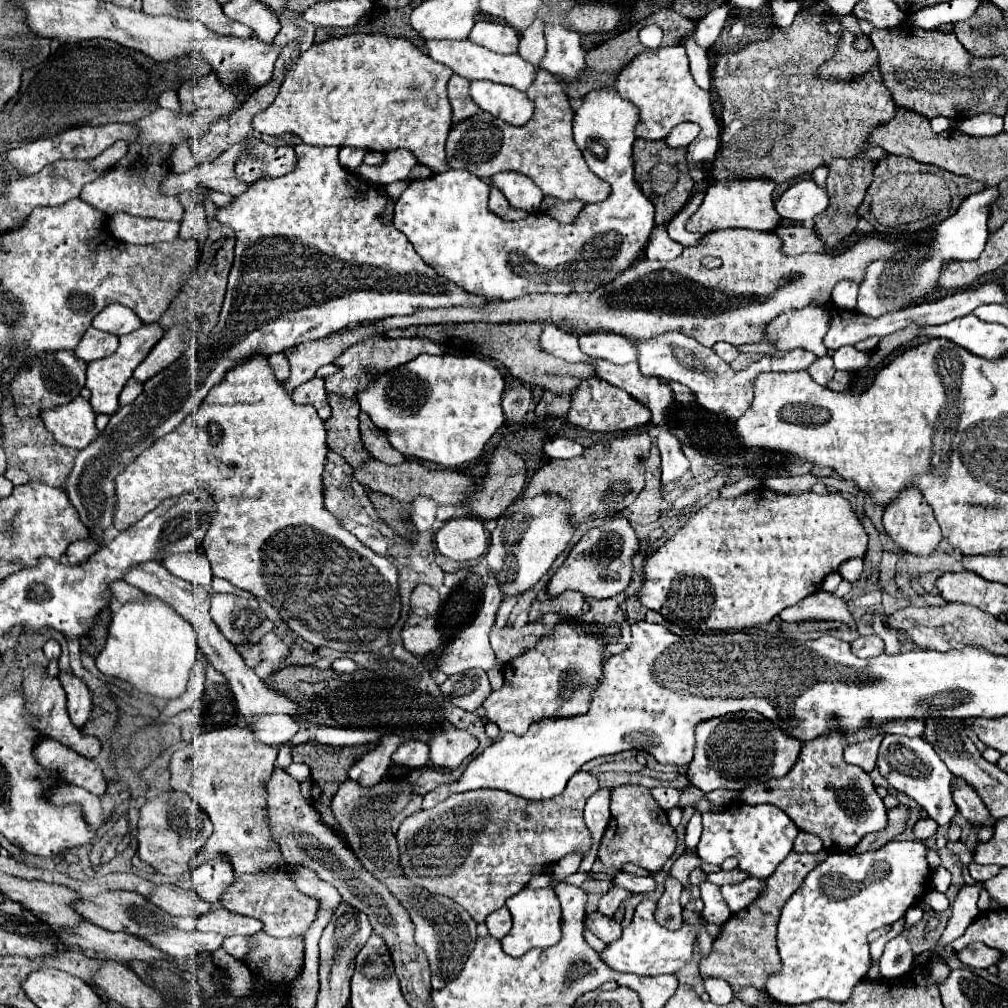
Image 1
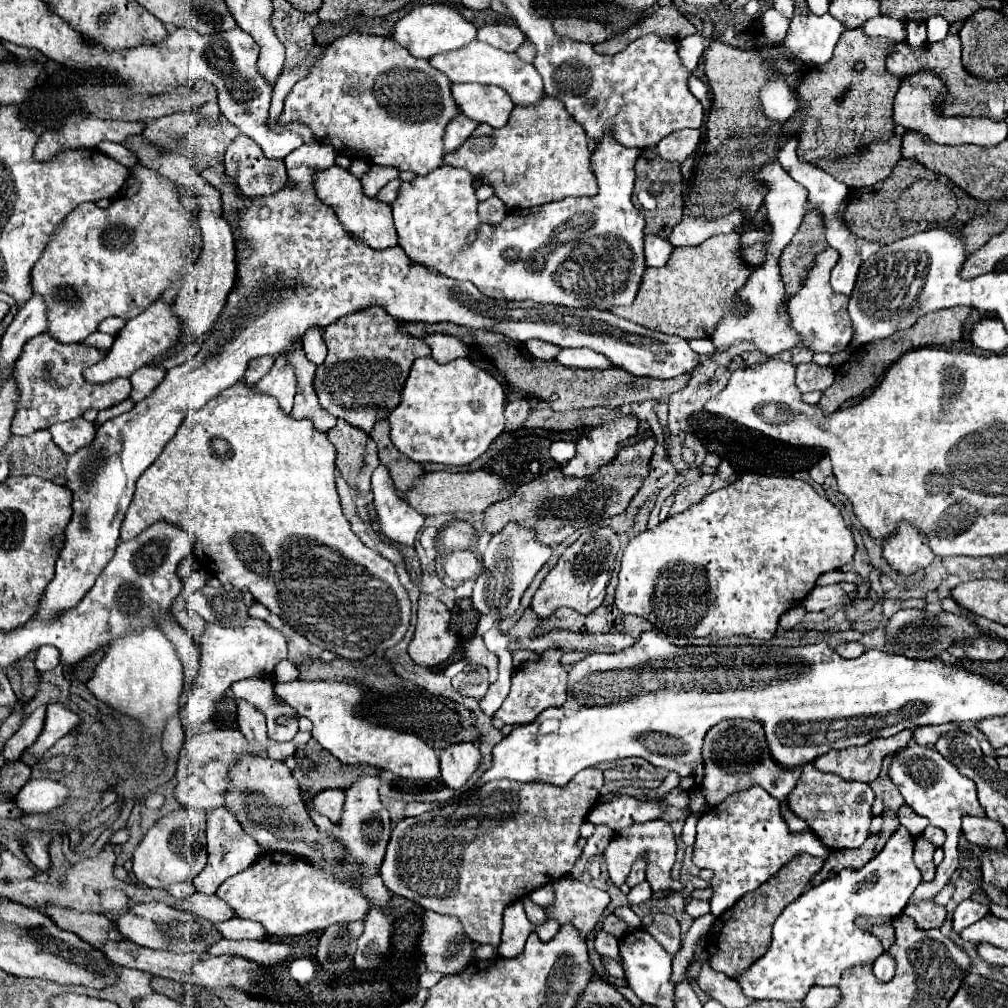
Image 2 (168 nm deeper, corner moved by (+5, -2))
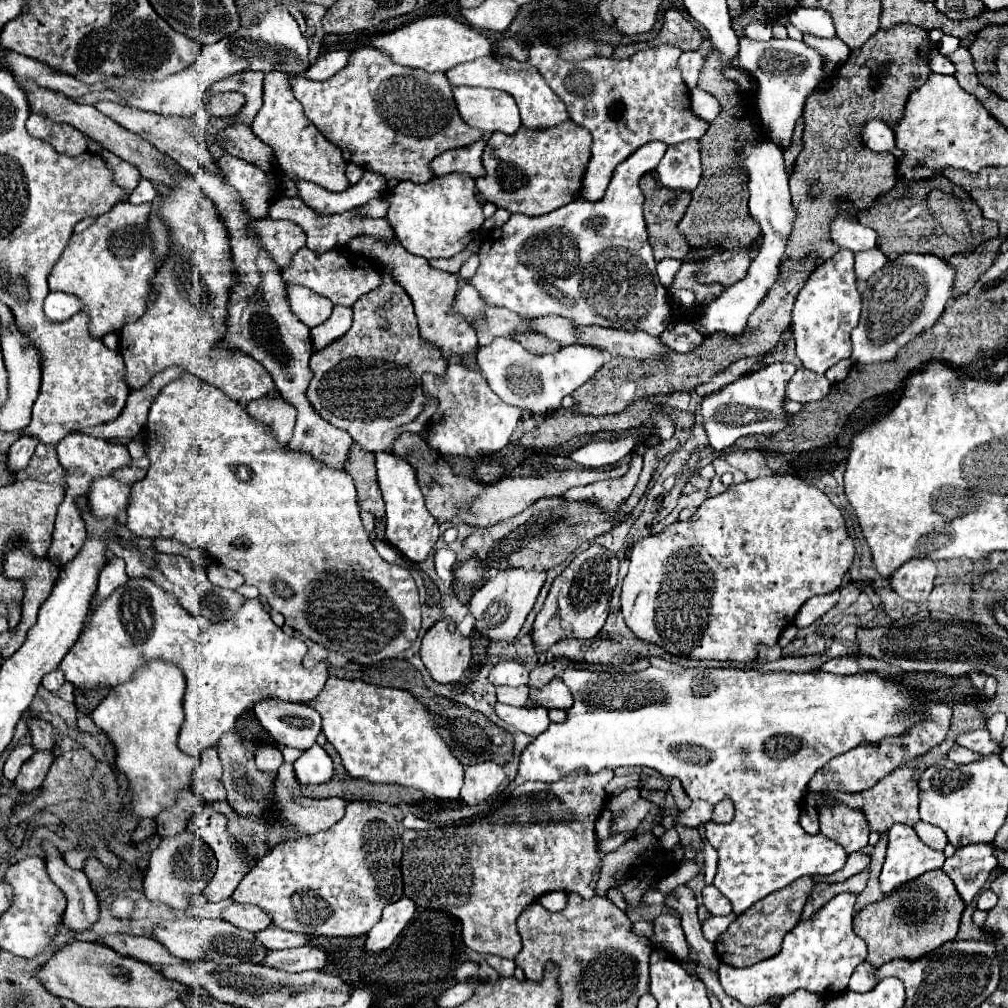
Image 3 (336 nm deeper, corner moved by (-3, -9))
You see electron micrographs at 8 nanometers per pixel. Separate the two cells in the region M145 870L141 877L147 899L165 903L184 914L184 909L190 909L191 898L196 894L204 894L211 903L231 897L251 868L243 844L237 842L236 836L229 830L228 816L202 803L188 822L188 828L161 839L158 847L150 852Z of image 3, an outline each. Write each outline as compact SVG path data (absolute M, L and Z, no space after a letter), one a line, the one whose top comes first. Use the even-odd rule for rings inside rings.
M202 803L202 807L199 808L199 811L195 812L192 820L188 822L188 830L206 842L217 859L217 869L214 876L207 883L206 888L204 888L203 894L206 900L211 903L218 903L218 901L228 899L234 893L240 881L251 871L243 844L237 842L236 836L229 830L228 816L215 811L209 804Z
M186 828L177 835L163 837L158 847L150 852L147 869L141 875L144 895L184 914L184 909L191 907L191 898L203 894L216 869L217 859L210 846Z

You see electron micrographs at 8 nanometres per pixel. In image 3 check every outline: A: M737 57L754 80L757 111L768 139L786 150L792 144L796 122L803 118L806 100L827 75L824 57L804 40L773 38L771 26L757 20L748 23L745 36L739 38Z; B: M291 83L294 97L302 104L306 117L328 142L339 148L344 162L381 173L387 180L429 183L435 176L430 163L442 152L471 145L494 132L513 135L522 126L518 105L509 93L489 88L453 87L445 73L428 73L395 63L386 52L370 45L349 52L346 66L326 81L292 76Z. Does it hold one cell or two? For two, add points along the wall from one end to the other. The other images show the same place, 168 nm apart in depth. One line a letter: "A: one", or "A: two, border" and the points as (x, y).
A: two, border (744, 36), (756, 40), (772, 38)
B: two, border (453, 87), (452, 94), (458, 113), (468, 124), (478, 128), (485, 135)

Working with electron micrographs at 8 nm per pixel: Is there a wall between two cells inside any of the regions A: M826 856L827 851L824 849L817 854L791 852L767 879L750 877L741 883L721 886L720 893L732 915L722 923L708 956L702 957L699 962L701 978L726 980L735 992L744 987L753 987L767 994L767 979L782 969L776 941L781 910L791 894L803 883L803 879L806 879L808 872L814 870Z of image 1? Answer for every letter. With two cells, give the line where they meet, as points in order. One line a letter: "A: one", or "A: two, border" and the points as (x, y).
A: two, border (766, 879), (765, 888), (758, 898), (743, 909), (732, 913)

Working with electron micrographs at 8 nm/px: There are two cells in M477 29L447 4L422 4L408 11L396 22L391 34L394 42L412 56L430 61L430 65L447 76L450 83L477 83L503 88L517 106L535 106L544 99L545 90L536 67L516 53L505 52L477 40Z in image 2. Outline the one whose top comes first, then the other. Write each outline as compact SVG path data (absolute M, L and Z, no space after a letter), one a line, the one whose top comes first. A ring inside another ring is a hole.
M422 4L408 11L403 18L396 22L391 38L406 48L412 56L429 61L436 54L463 48L472 40L477 39L477 29L470 21L464 19L456 9L447 4Z
M472 40L463 48L436 54L430 65L447 76L450 83L477 83L503 88L517 106L535 106L544 99L545 90L536 67L530 60L521 59L516 53L505 52L481 40Z

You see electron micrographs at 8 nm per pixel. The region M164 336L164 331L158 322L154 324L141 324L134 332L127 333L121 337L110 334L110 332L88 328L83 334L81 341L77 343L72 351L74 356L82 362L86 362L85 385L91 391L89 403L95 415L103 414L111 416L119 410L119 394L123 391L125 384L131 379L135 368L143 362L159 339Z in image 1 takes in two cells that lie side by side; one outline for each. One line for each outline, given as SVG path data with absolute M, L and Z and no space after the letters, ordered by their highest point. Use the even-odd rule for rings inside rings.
M158 322L154 324L141 324L140 328L134 332L127 333L118 337L119 347L116 348L113 354L100 360L93 360L91 363L86 363L86 381L85 385L91 391L89 403L95 412L95 415L103 414L111 416L119 410L119 394L123 391L125 384L131 379L135 368L143 362L159 339L164 336L164 331L159 327Z
M88 328L83 334L81 341L72 351L74 356L82 362L91 363L93 360L106 358L119 347L119 340L115 334L97 329Z

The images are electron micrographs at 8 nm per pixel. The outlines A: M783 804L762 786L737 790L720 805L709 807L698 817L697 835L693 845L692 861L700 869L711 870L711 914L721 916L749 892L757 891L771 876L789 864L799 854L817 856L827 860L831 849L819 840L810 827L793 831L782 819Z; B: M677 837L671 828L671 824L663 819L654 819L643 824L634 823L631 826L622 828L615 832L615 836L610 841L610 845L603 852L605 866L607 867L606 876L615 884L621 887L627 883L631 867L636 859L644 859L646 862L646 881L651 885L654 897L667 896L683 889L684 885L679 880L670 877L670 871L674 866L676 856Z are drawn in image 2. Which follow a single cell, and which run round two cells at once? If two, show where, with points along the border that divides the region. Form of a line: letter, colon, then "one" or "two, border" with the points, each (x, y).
A: one
B: one

